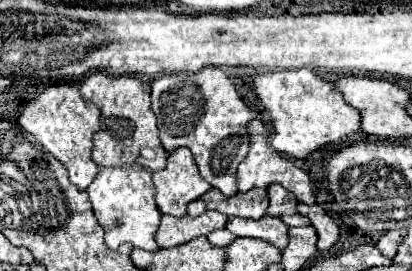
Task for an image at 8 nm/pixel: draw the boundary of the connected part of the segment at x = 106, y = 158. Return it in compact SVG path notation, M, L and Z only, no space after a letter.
M94 71L80 83L80 93L86 101L98 105L102 117L102 129L94 133L92 161L96 165L120 167L124 163L140 163L152 171L160 171L166 165L166 151L158 137L156 115L150 111L150 93L146 93L140 79L130 75L112 77L108 73Z

